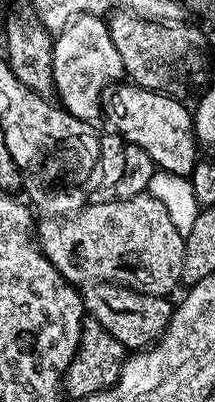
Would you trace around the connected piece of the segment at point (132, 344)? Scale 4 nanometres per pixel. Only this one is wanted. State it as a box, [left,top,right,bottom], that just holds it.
[83,282,174,350]

